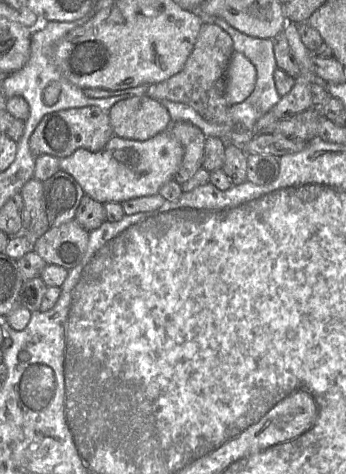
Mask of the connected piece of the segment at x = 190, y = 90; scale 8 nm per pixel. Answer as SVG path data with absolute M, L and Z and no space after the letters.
M204 23L182 70L163 82L148 86L146 95L158 101L169 100L186 104L210 123L228 123L230 105L225 98L226 73L233 53L230 35L214 23Z

